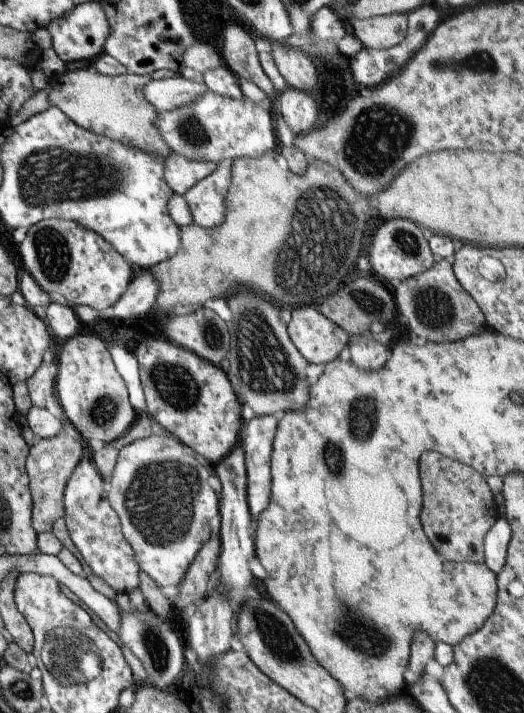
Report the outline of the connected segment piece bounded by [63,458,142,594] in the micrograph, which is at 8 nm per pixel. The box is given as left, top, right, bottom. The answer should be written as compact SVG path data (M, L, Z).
M83 458L77 464L77 467L66 483L63 492L63 505L65 508L63 517L72 542L80 550L82 558L88 563L87 566L92 569L92 572L103 578L117 593L128 594L132 590L136 590L136 588L140 589L142 570L138 564L132 545L124 536L120 519L110 504L107 491L99 471L87 459Z

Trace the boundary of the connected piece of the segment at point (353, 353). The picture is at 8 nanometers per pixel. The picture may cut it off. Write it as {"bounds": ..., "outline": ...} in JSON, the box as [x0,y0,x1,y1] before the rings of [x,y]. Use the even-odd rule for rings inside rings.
{"bounds":[348,330,391,371],"outline":[[[370,330],[356,333],[348,348],[351,361],[365,371],[382,368],[391,353],[388,344],[377,342],[372,337]],[[356,336],[359,336],[357,340]]]}

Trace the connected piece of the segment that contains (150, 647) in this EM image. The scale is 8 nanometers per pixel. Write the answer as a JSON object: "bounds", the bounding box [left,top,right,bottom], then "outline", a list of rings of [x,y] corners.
{"bounds":[119,604,186,690],"outline":[[[146,604],[138,606],[134,614],[121,615],[119,625],[119,638],[123,644],[142,662],[147,676],[147,684],[157,689],[165,690],[174,684],[174,680],[180,675],[180,671],[186,667],[184,661],[185,647],[182,647],[175,631],[170,627],[167,620],[161,620]]]}

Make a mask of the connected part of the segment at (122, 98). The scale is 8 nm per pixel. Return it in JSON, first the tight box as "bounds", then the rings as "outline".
{"bounds":[11,68,171,155],"outline":[[[94,68],[83,70],[66,70],[54,76],[48,89],[41,89],[34,93],[20,110],[11,116],[12,127],[22,124],[31,116],[48,108],[58,107],[67,114],[77,125],[90,129],[99,135],[109,136],[112,140],[119,140],[127,145],[140,147],[145,151],[164,155],[171,153],[171,148],[160,134],[157,119],[159,111],[145,97],[145,86],[151,81],[151,75],[122,75],[111,77],[100,74]]]}

